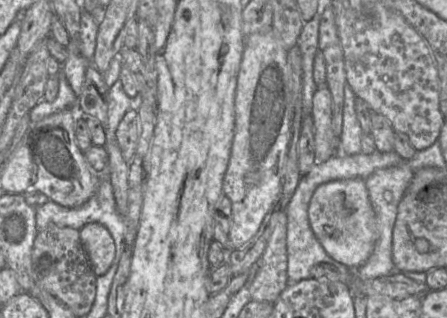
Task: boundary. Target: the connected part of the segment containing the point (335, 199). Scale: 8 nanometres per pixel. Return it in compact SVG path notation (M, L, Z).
M341 179L321 184L310 200L308 216L312 231L328 255L350 270L359 268L372 254L377 227L365 179Z

